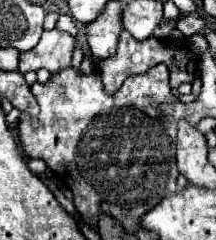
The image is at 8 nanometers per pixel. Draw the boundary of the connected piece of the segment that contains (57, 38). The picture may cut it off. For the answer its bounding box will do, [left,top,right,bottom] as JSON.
[19,29,75,73]

